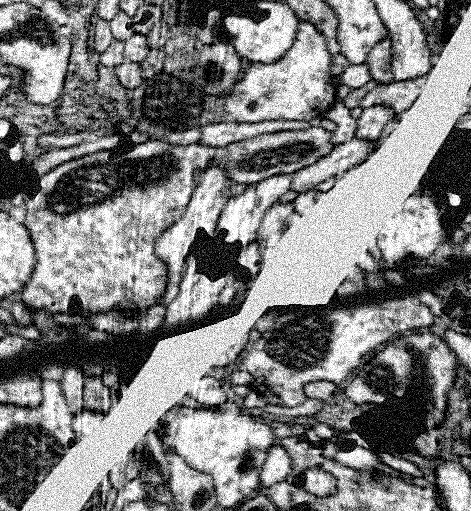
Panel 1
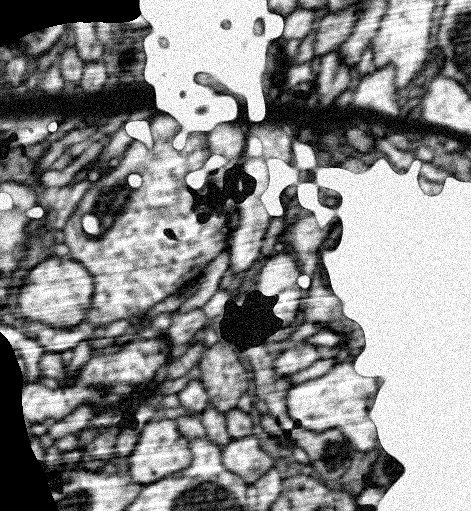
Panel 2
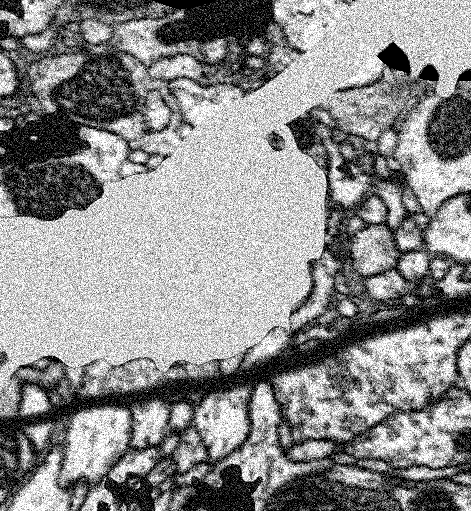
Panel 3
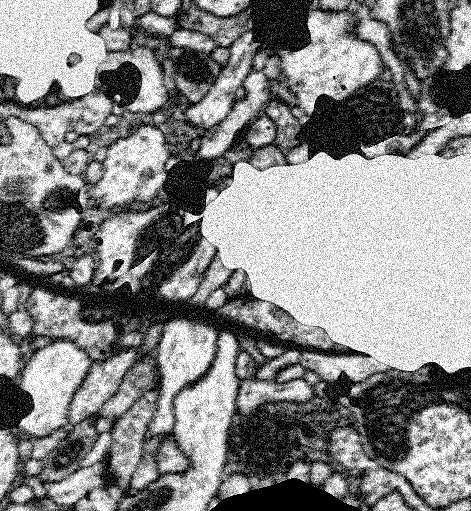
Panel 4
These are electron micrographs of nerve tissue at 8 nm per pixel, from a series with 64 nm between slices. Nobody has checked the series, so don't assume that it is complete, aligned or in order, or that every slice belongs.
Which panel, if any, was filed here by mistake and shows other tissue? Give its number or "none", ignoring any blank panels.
none

